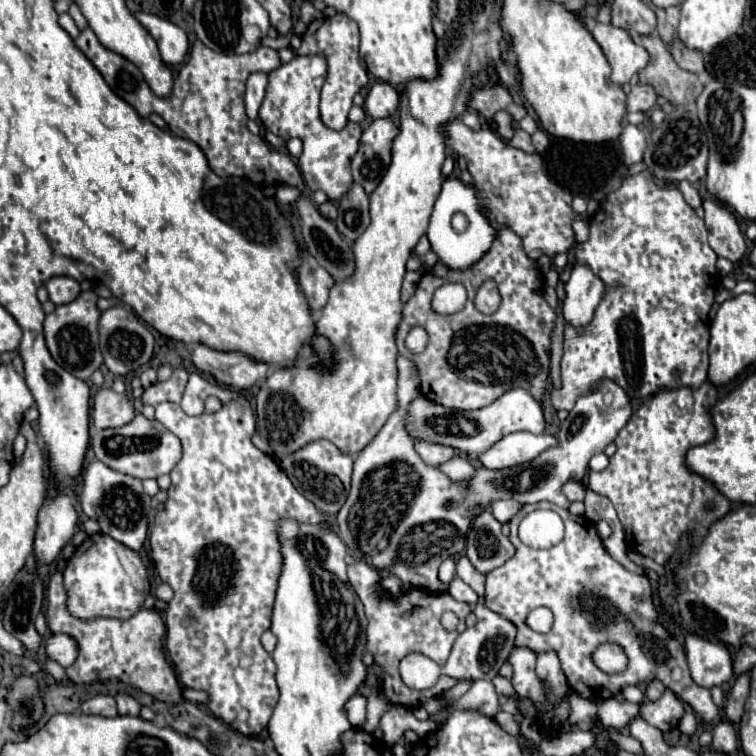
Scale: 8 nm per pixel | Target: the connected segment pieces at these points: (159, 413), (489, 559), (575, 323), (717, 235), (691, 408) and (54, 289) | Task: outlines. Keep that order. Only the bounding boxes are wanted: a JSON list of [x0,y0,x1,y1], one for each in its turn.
[[149,398,331,736],[465,510,513,574],[563,264,603,332],[703,198,747,264],[589,380,731,564],[45,276,81,306]]

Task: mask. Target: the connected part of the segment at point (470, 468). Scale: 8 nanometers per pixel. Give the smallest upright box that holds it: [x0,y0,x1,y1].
[437,456,475,484]

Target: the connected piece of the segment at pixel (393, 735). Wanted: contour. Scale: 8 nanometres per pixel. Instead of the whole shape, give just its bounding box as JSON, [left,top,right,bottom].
[379,706,438,746]

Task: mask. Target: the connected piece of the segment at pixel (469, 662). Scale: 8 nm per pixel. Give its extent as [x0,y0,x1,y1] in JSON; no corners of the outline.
[443,606,517,680]

